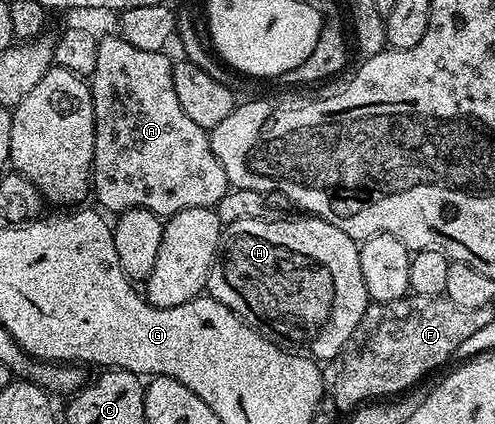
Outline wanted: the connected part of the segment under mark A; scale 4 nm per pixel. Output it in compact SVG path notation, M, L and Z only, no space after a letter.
M120 35L102 36L97 46L99 56L89 85L95 123L91 193L94 198L97 196L96 204L102 210L110 209L113 215L123 214L128 209L146 209L162 219L191 207L216 207L231 188L227 171L223 171L223 163L215 159L215 151L211 151L207 130L184 113L175 95L174 62L168 61L164 52L139 51L139 47L131 47Z

